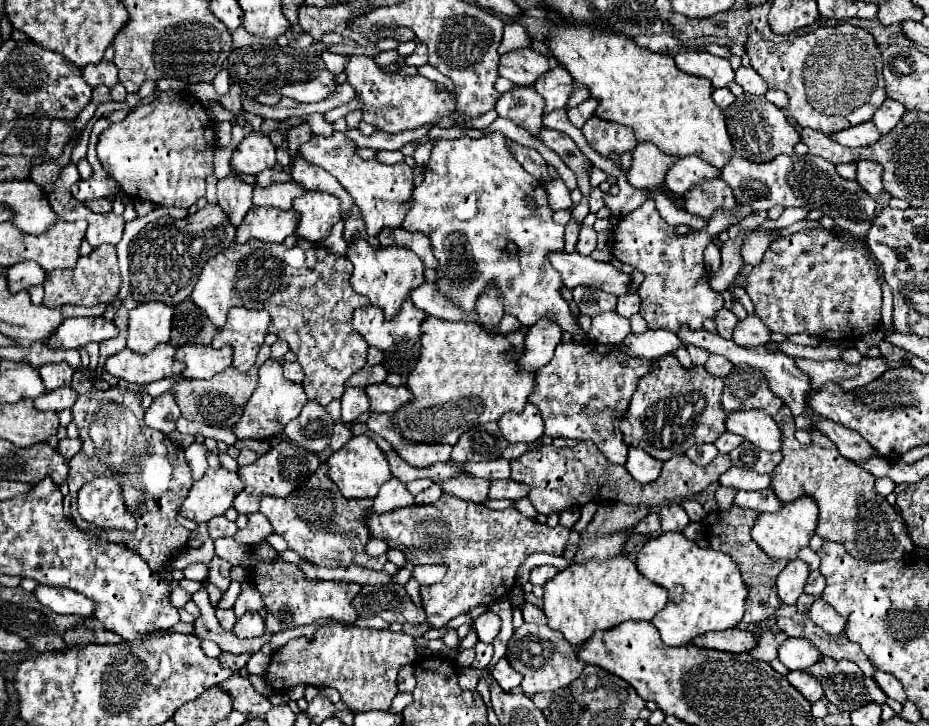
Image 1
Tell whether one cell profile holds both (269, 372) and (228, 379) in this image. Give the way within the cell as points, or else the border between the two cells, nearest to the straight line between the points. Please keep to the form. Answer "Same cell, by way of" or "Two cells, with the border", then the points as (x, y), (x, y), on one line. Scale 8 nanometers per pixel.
Two cells, with the border (232, 428), (243, 415), (243, 406), (257, 387), (259, 368), (270, 359)

